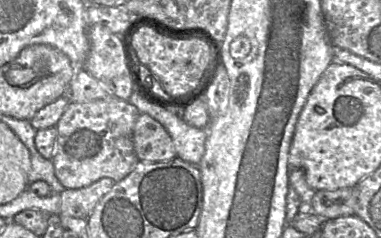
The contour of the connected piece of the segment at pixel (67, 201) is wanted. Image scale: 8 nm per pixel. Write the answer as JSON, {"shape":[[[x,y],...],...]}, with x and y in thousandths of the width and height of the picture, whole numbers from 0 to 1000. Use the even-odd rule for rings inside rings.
{"shape":[[[268,748],[234,782],[207,794],[168,794],[157,811],[160,853],[152,903],[231,920],[249,866],[291,803],[302,765]]]}

